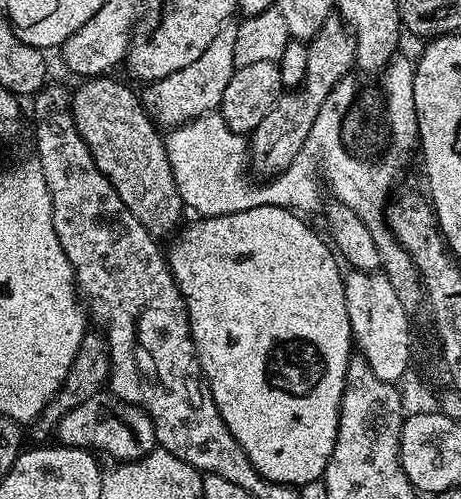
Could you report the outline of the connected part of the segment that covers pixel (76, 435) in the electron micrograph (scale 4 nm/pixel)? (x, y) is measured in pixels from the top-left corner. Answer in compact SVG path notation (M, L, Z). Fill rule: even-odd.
M99 393L96 397L88 397L84 405L76 405L58 422L56 439L64 447L80 447L91 453L103 451L111 455L114 461L133 461L142 459L150 451L155 450L158 438L150 416L131 403L124 403L113 393Z

